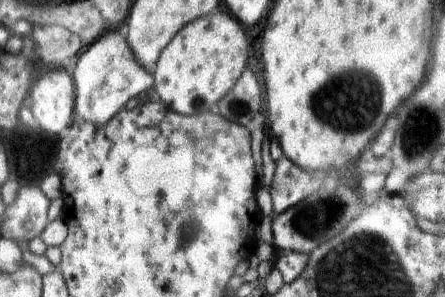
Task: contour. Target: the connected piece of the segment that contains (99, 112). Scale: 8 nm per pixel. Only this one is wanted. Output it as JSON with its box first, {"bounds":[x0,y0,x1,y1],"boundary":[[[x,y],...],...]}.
{"bounds":[72,30,155,126],"boundary":[[[117,30],[102,34],[78,56],[72,74],[75,84],[75,118],[96,126],[106,124],[112,116],[125,108],[126,102],[147,91],[155,80],[146,67],[140,66],[126,41],[126,35]]]}

